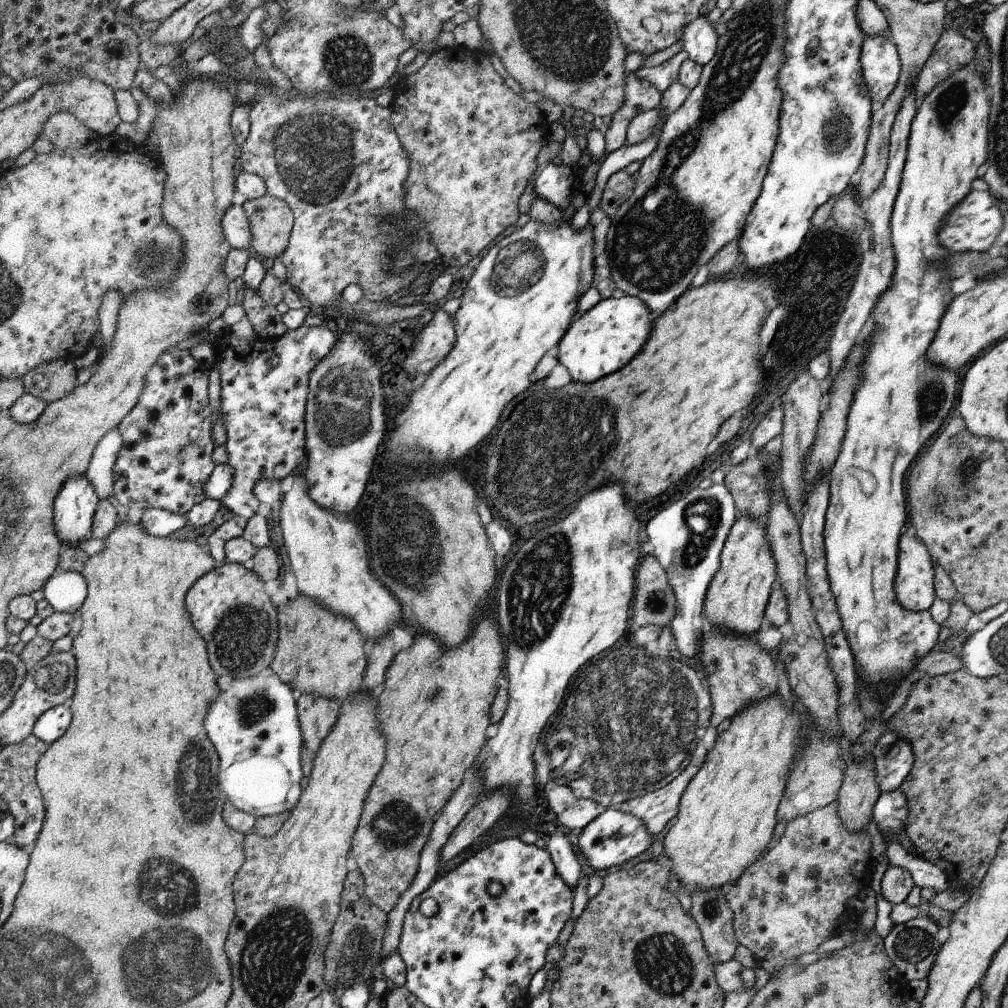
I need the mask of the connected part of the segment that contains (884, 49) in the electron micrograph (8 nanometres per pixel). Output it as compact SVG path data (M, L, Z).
M866 37L863 42L863 77L878 107L895 91L901 62L895 44L888 37Z

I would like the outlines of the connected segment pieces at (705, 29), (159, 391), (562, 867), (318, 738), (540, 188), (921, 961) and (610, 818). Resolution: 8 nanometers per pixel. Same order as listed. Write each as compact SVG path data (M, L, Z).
M702 16L687 24L681 40L689 58L704 66L716 52L718 37L711 22Z
M172 348L168 352L162 354L159 360L151 366L149 372L146 374L146 386L139 398L138 404L135 408L123 418L120 423L120 434L123 438L123 447L120 451L120 456L115 468L115 496L119 500L122 506L128 506L128 508L138 508L138 510L144 509L166 509L173 513L185 515L190 509L194 508L199 502L205 499L203 493L203 486L208 476L214 470L214 462L212 462L212 450L214 450L214 444L210 440L210 430L212 430L212 410L210 410L210 404L208 404L208 372L200 370L200 364L188 354L188 350Z
M560 827L554 834L546 838L548 844L546 848L551 854L552 862L556 872L560 875L560 878L564 881L564 884L568 888L575 889L578 880L584 875L582 873L582 864L576 856L576 852L572 847L571 842L566 839L566 830Z
M300 694L298 698L302 736L313 756L319 751L328 733L335 728L339 714L342 712L342 706L336 700L316 695Z
M547 163L536 179L533 196L538 196L558 209L565 210L571 202L570 194L576 188L572 174L570 167Z
M917 916L906 923L894 924L891 932L883 938L887 955L896 965L898 972L905 977L906 982L928 978L930 969L936 962L937 952L942 946L936 940L936 931L939 928L933 918Z
M622 803L614 804L614 806L603 809L590 824L582 829L577 838L578 848L588 860L588 864L602 875L632 860L634 856L642 854L652 841L652 834L647 830L646 823L636 815L618 811L621 805Z

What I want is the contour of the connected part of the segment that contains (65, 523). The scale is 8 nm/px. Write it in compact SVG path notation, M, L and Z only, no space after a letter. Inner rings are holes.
M86 475L74 477L65 484L58 500L56 501L56 524L59 530L59 537L63 540L64 546L80 547L81 543L93 538L95 531L95 516L99 509L101 498L98 490L91 483Z

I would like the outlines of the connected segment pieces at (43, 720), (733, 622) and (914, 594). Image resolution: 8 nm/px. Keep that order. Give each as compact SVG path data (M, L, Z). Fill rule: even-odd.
M68 703L51 708L44 716L40 717L35 726L35 734L49 745L57 743L66 732L70 730L74 720L74 712Z
M741 515L732 526L730 536L723 546L722 562L707 590L704 602L704 621L707 625L723 627L735 631L737 635L754 635L763 624L764 608L767 608L770 590L777 580L777 562L772 556L772 548L766 542L767 524L765 518L751 519Z
M906 536L900 542L900 572L896 580L897 599L909 611L928 611L937 597L935 593L935 563L931 558L931 551L917 536Z

